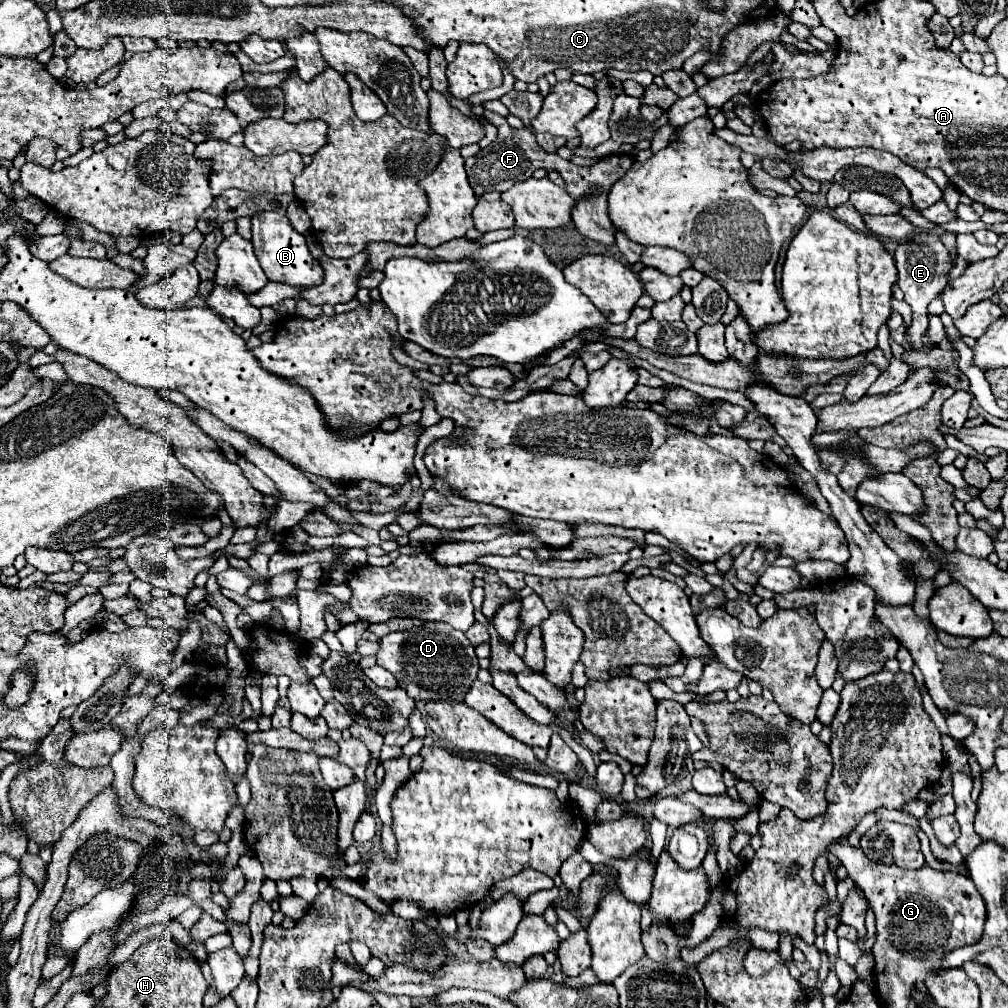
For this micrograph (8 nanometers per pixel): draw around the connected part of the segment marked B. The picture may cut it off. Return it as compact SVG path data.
M259 212L251 218L251 242L255 248L255 254L271 282L283 282L291 286L319 286L323 282L323 268L307 250L305 238L289 224L285 214L275 212Z

